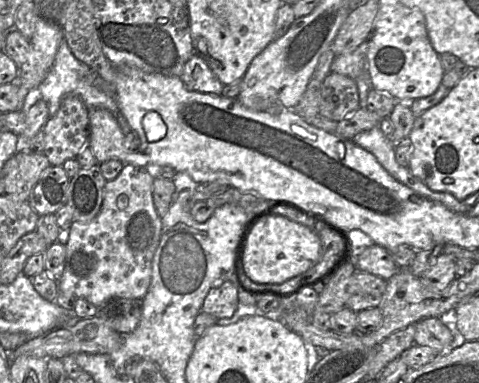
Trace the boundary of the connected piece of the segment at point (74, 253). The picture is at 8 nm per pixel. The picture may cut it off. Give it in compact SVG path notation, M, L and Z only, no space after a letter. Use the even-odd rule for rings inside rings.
M125 164L119 175L107 181L103 202L97 216L89 222L73 221L64 235L66 261L58 281L60 292L72 293L99 307L111 297L142 300L146 295L152 274L152 261L158 247L162 221L153 203L153 169L161 167L138 167Z

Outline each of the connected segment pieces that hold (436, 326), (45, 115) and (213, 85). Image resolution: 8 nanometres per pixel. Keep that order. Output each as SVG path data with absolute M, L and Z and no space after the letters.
M429 317L416 323L414 344L430 347L441 353L450 349L452 341L451 330L439 317Z
M39 89L32 90L25 99L26 128L18 136L17 152L29 152L29 146L35 135L41 131L50 118L46 101L40 99Z
M193 54L185 63L180 77L187 89L213 95L221 95L224 84L213 73L203 58Z

